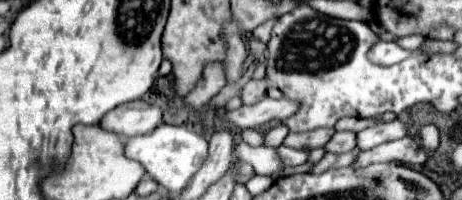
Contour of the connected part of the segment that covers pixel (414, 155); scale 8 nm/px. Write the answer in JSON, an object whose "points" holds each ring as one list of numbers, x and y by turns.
{"points":[[405,136,393,142,375,146,367,152,361,152,353,164,365,166,373,162,401,162,407,166,415,166,415,164,425,164,425,160,427,160,427,152,419,146,419,142,411,136]]}

